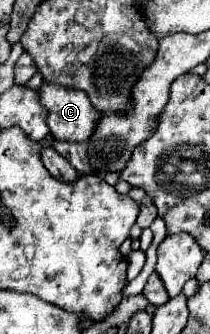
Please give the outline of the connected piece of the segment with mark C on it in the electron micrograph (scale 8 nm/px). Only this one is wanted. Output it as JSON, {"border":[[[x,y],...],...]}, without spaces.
{"border":[[[43,83],[39,87],[39,95],[41,103],[49,111],[49,129],[57,141],[87,143],[91,139],[101,119],[101,111],[93,109],[83,91]]]}

